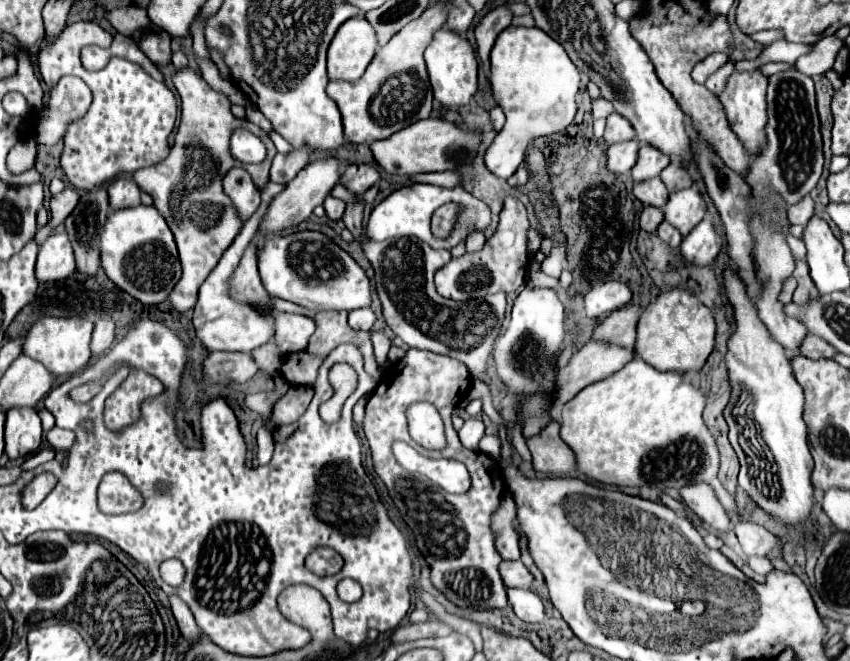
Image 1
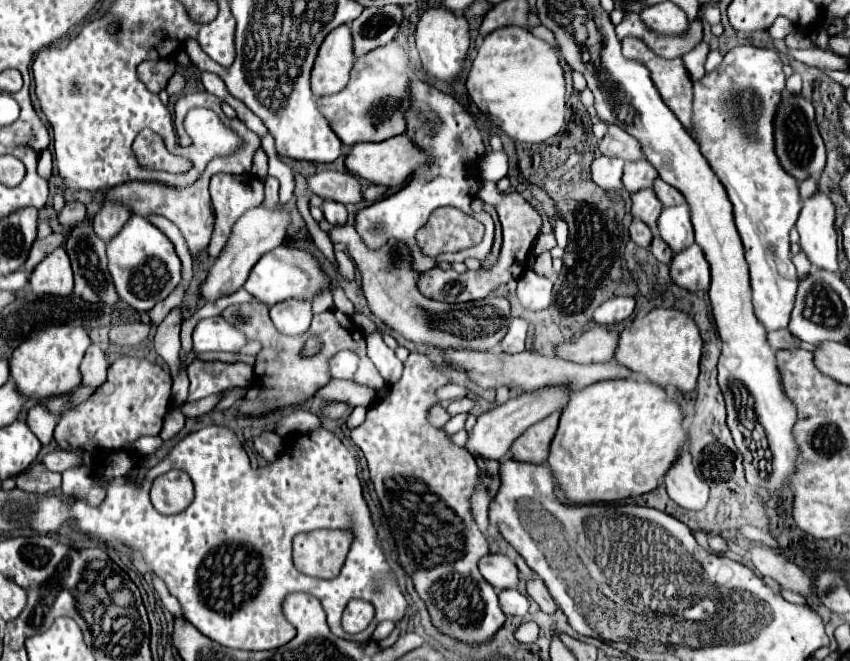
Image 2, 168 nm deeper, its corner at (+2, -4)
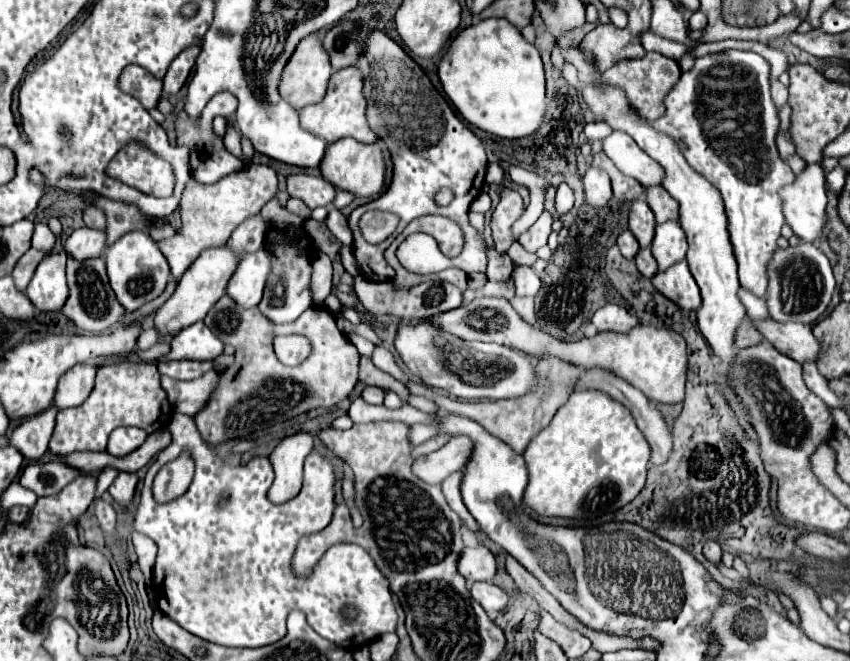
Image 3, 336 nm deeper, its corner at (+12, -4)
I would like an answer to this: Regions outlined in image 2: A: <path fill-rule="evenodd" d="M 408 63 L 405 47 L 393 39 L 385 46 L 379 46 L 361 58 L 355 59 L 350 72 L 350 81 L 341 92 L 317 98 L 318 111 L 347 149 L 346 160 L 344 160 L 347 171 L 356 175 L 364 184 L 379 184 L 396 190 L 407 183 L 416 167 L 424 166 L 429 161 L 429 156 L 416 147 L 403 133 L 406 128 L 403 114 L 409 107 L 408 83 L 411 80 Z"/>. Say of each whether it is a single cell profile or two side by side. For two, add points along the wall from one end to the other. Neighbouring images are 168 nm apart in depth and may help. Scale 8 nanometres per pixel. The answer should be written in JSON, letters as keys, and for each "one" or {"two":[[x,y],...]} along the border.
{"A":{"two":[[403,133],[382,141],[358,141],[347,149]]}}

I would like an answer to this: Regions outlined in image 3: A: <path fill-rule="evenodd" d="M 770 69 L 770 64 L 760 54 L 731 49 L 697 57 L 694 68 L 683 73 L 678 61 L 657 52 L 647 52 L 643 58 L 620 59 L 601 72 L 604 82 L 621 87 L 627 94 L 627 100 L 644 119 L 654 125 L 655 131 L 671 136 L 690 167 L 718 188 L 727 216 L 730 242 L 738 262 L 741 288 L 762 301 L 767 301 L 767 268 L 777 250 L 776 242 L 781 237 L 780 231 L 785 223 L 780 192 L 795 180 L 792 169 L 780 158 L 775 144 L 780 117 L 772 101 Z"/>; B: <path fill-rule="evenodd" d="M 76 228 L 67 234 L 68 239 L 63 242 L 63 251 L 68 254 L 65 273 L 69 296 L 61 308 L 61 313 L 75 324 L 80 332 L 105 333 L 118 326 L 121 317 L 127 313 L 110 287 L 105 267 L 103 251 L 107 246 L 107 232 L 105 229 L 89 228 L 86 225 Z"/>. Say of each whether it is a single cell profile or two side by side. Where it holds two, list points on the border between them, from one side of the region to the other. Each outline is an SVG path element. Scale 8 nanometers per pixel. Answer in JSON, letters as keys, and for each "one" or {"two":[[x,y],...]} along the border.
{"A":{"two":[[682,73],[662,100],[665,108],[662,115],[650,122]]},"B":{"two":[[68,254],[76,259],[102,257]]}}

